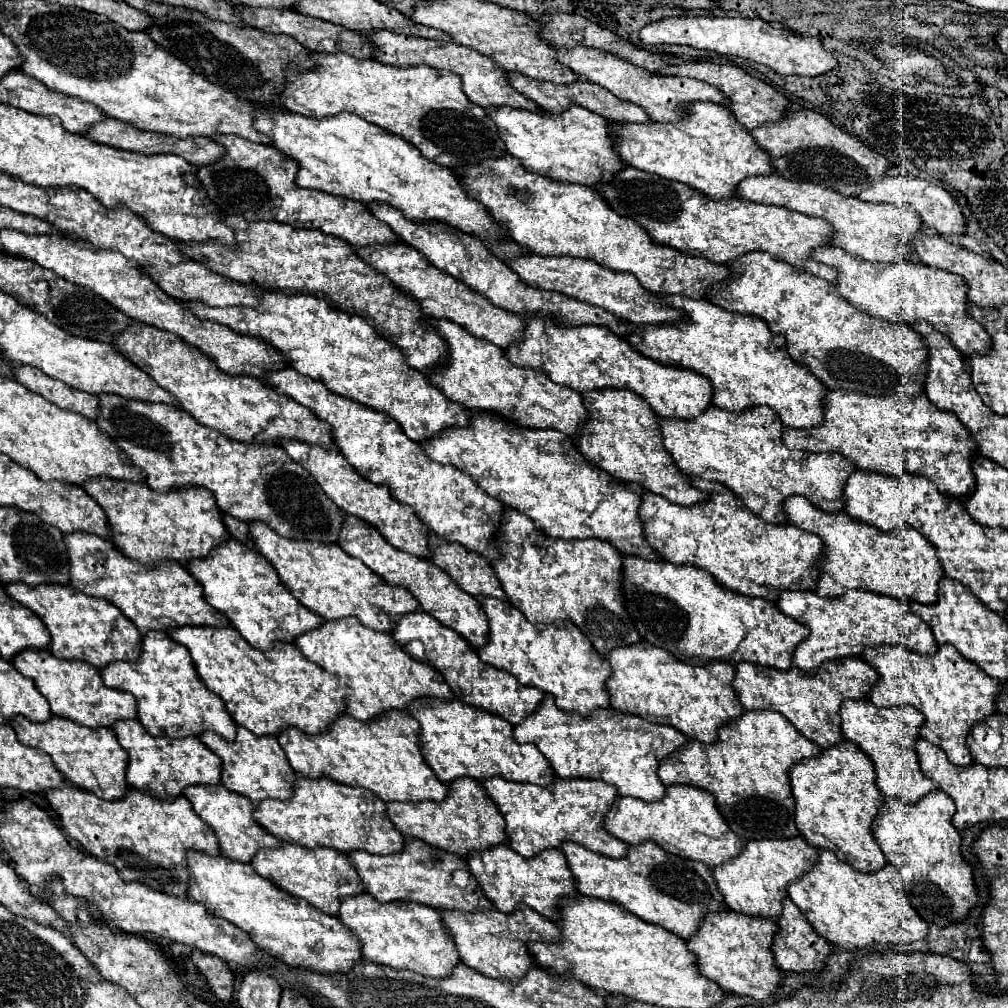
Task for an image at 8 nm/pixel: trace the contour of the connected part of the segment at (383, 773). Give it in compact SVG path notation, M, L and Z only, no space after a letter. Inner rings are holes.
M393 710L371 722L361 722L343 714L319 736L305 736L297 728L287 728L277 740L291 768L301 776L325 776L339 784L361 786L377 794L383 802L443 802L449 794L449 786L435 780L435 774L421 754L419 734L421 726L415 718Z

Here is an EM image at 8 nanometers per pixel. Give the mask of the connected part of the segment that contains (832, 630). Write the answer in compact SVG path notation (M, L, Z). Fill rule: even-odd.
M787 590L781 592L777 604L783 614L791 616L795 622L805 624L811 630L809 638L803 640L793 654L793 666L801 670L815 670L823 662L835 658L861 656L865 648L881 644L897 644L909 652L929 656L933 656L939 648L935 644L931 628L911 612L907 598L899 600L873 592L847 592L847 596L841 596L839 600L827 600L811 590Z

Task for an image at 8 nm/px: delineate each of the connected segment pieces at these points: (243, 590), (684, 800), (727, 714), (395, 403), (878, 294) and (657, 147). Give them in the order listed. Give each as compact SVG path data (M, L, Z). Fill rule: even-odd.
M227 540L227 544L215 546L211 556L203 560L191 560L187 570L199 584L203 584L205 600L209 600L213 608L225 612L241 636L259 650L271 650L277 642L293 642L303 632L323 624L321 616L309 612L291 596L267 558L237 540Z
M675 786L667 788L663 800L643 802L637 798L617 798L609 816L605 818L605 830L627 842L629 846L637 846L645 840L653 840L669 854L691 858L695 862L703 862L705 866L721 866L735 856L741 854L745 842L727 826L723 816L717 810L715 798L709 792L691 786Z
M637 644L635 648L617 648L607 656L611 664L611 678L609 678L609 696L611 706L623 714L641 716L645 720L651 720L655 724L667 724L683 732L691 740L699 740L703 744L715 744L719 738L719 728L727 722L741 716L743 706L737 698L737 692L733 690L733 678L735 678L735 664L729 662L709 662L707 666L689 666L681 660L675 660L671 652L663 648L655 648L651 644Z
M257 288L257 294L261 296L259 310L243 306L211 308L199 302L181 304L201 320L211 320L239 334L265 340L281 354L285 354L289 364L299 374L325 382L331 392L391 414L391 418L395 418L405 434L415 442L435 438L443 432L443 428L469 426L469 412L461 404L449 400L439 388L435 388L427 374L411 368L405 360L405 354L393 342L385 340L363 318L335 310L323 298L307 294L285 296L281 292L267 292L261 288Z
M823 246L815 250L813 256L817 262L829 264L839 270L837 286L841 296L849 300L853 306L857 304L859 308L863 308L867 314L907 326L913 326L917 320L925 320L939 332L947 334L951 338L951 344L955 344L965 356L983 356L993 350L991 336L979 322L975 322L967 314L967 284L961 276L911 262L865 262L835 246Z
M695 102L687 108L687 114L683 116L681 122L675 124L659 124L659 122L651 122L651 124L619 124L619 144L617 150L621 154L621 158L629 164L635 166L639 170L657 174L661 178L667 180L675 180L675 182L683 182L691 188L697 188L699 192L703 192L705 196L709 196L711 200L723 200L723 198L733 198L737 194L737 186L743 178L749 176L769 176L775 172L769 154L757 146L757 142L753 140L749 128L741 126L733 112L729 112L727 108L715 104L715 102Z

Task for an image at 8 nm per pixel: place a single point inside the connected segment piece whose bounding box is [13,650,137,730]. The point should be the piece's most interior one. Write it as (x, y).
(74, 690)

